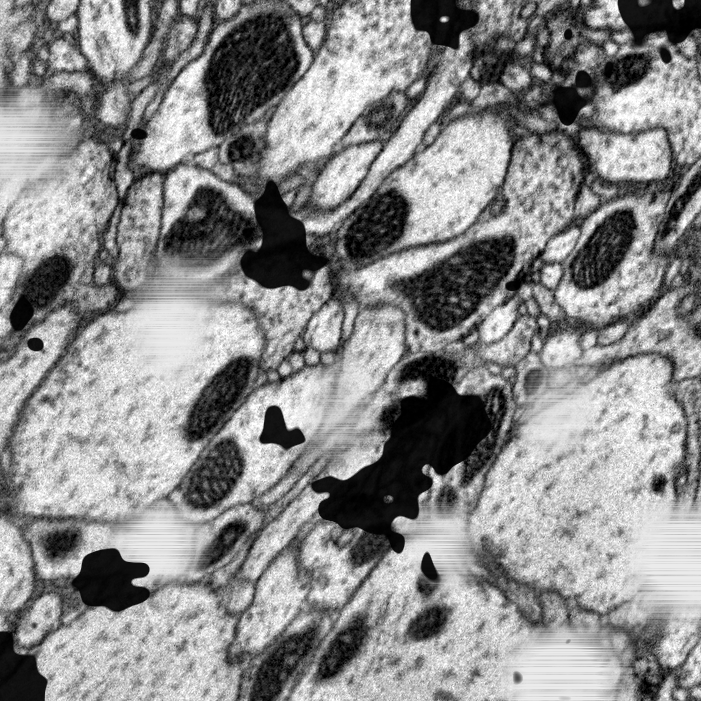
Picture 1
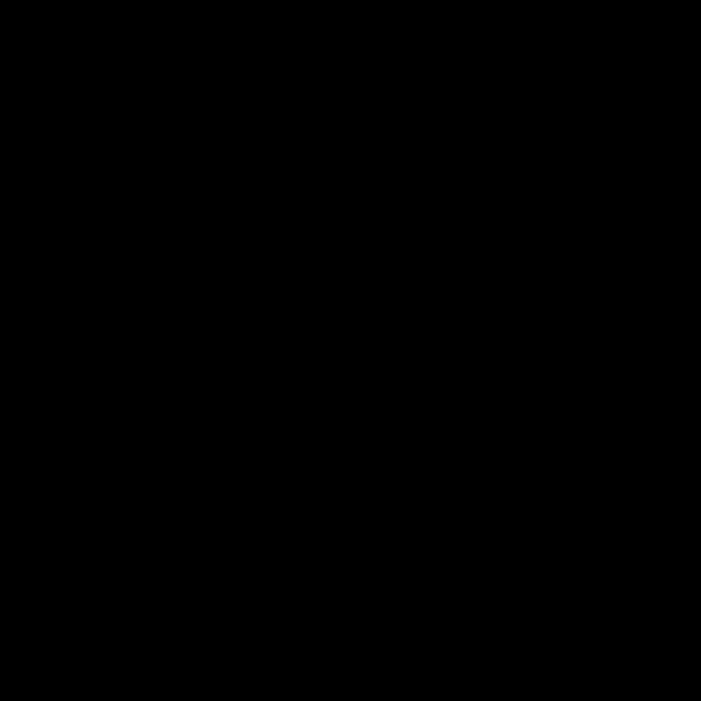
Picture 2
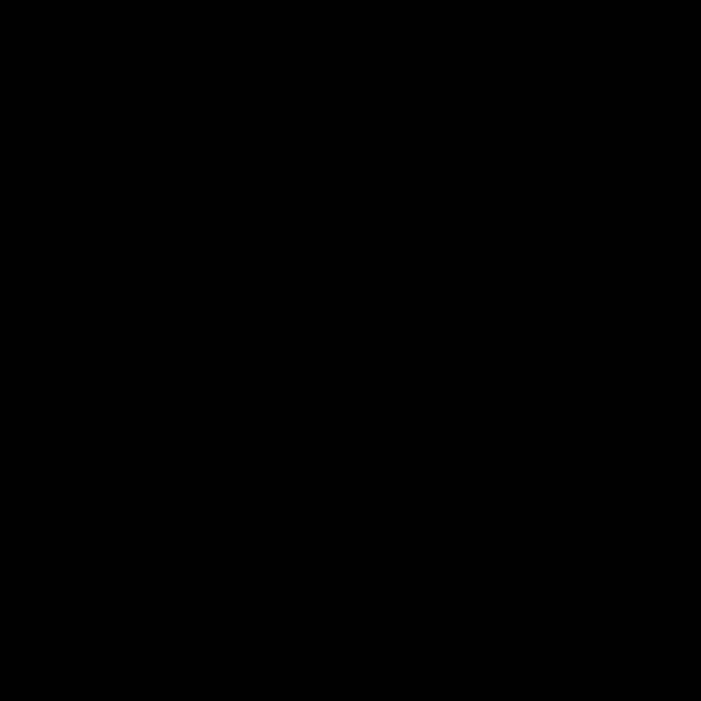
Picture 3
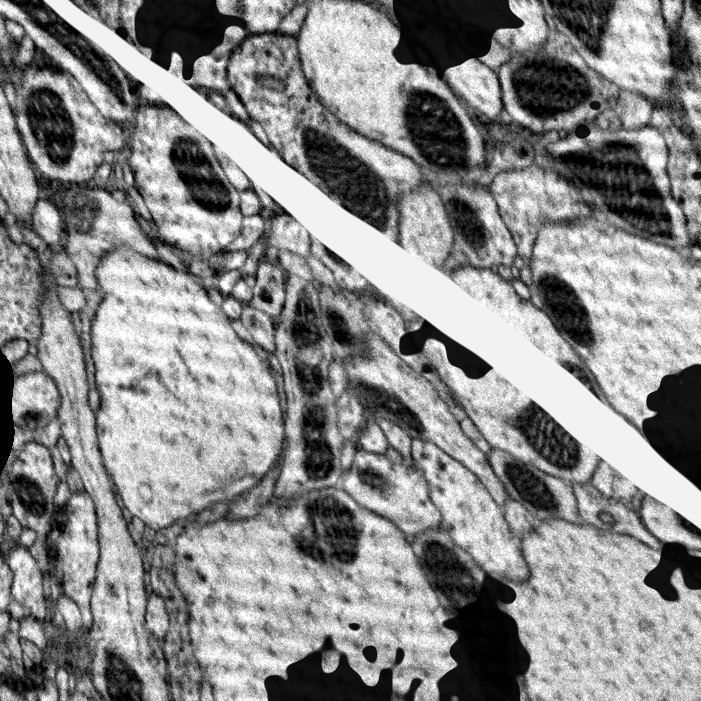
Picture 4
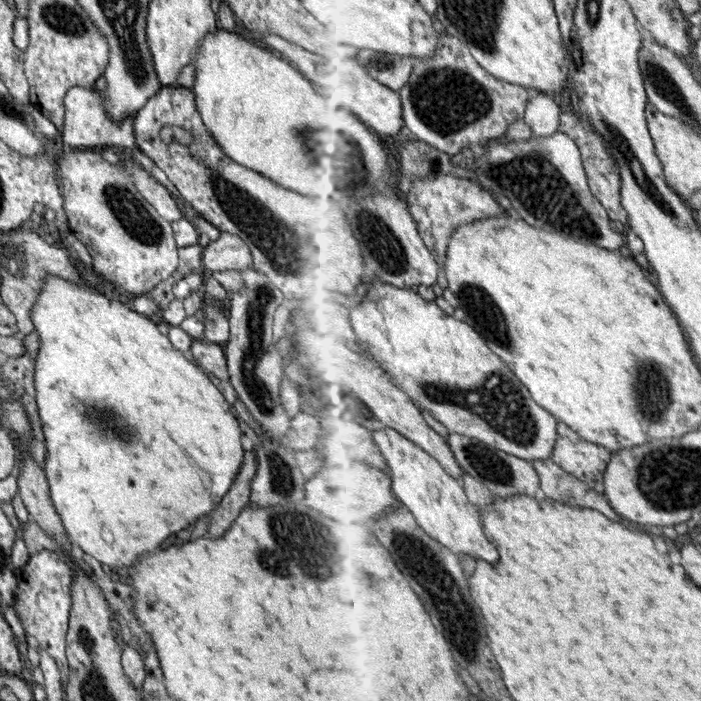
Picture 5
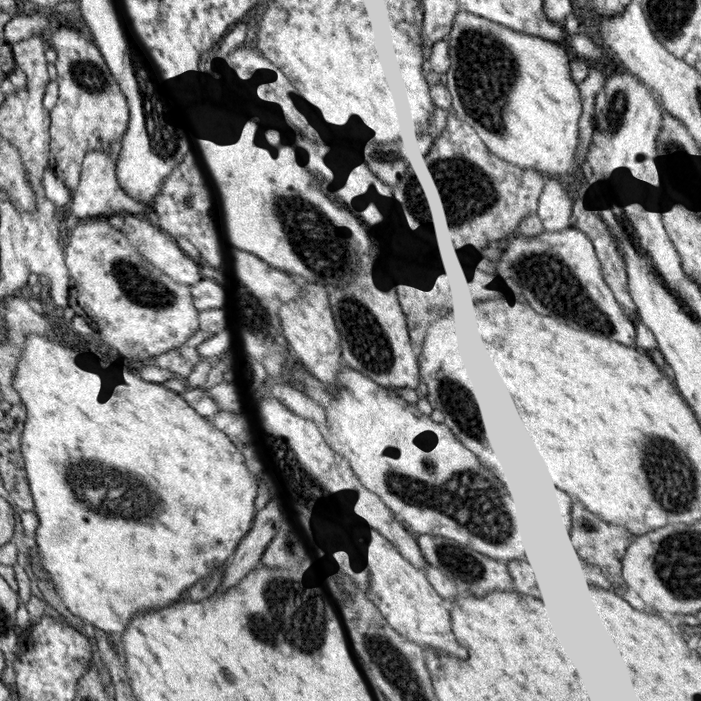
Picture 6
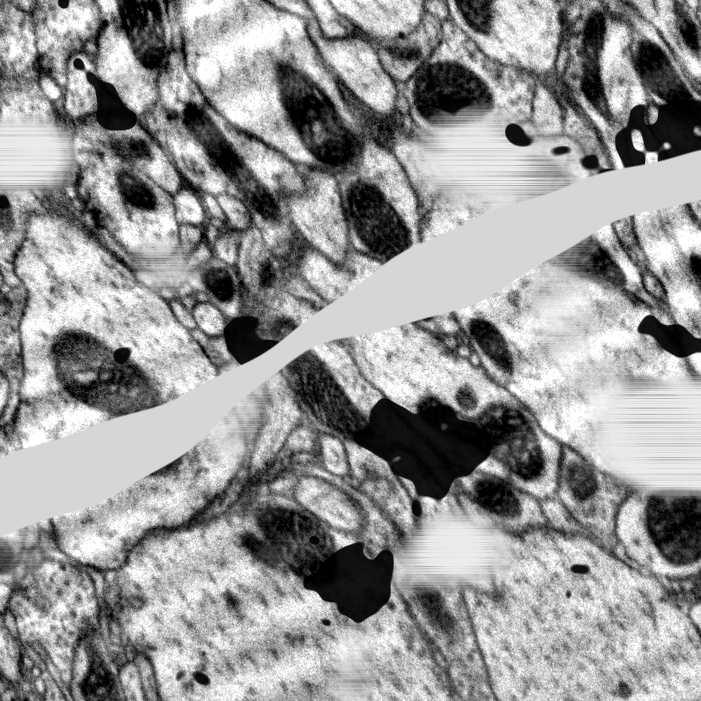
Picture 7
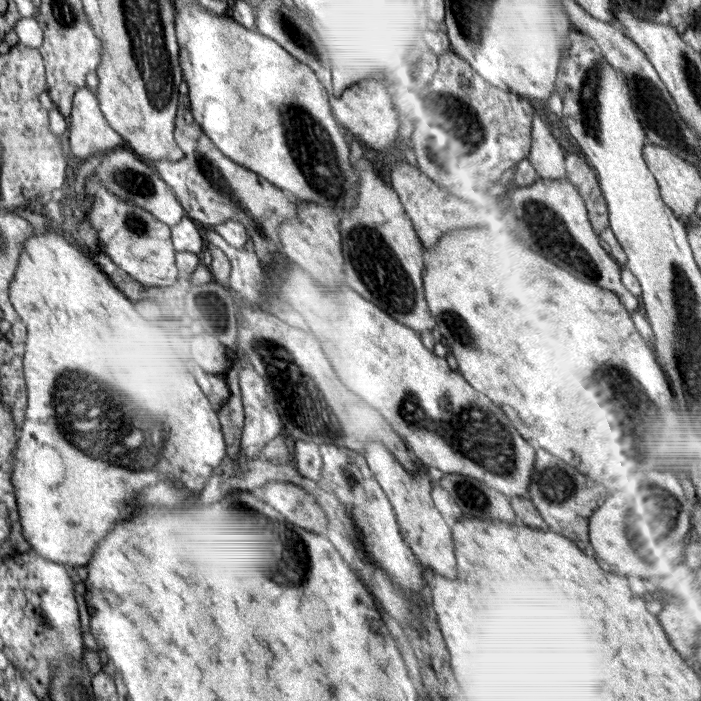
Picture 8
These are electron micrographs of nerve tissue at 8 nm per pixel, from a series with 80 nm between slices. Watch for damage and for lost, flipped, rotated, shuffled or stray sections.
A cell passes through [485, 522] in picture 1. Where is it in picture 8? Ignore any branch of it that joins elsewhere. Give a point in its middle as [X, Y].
[114, 421]

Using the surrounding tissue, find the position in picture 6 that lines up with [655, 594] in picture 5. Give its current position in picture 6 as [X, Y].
[676, 684]

